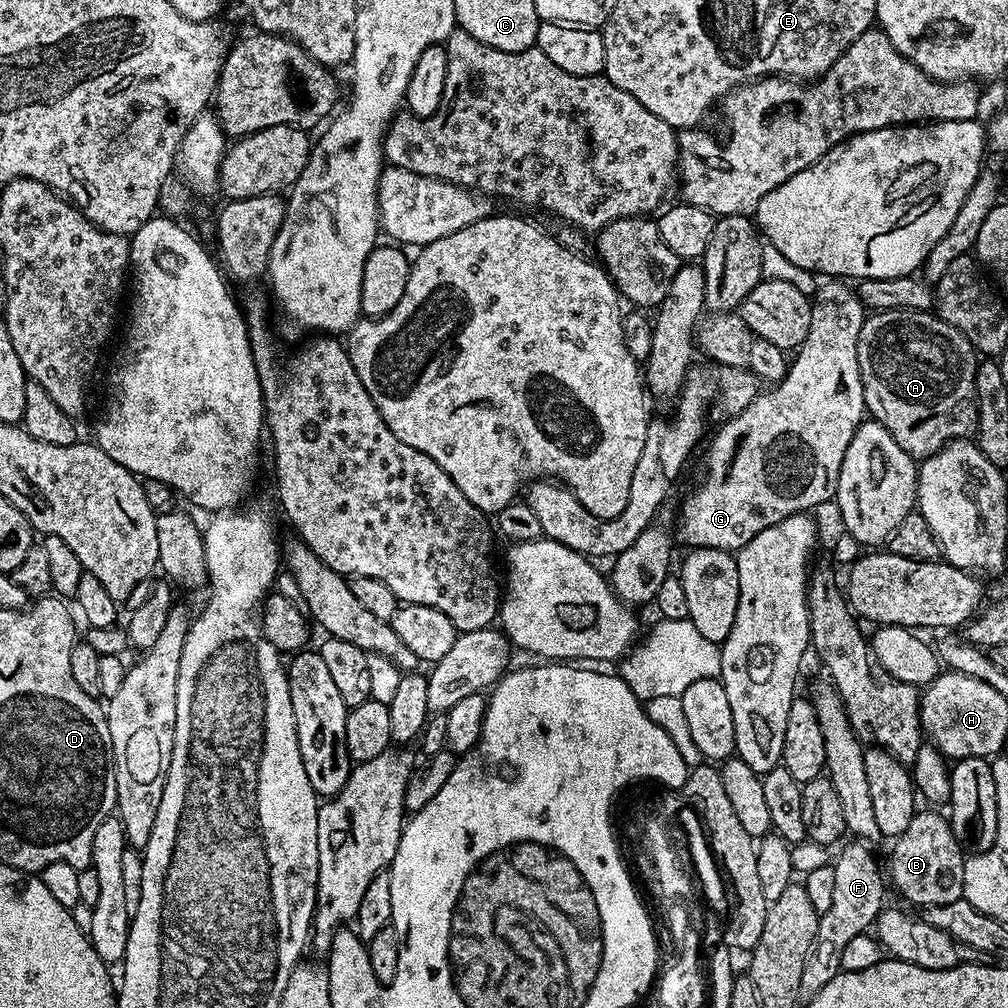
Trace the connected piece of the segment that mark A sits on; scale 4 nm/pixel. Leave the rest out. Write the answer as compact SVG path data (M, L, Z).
M895 308L894 310L872 312L865 315L864 325L858 334L858 354L856 357L858 358L858 370L862 374L862 394L864 395L864 407L867 415L882 426L886 426L886 430L890 430L890 438L894 438L894 442L898 442L898 446L902 446L902 450L906 450L906 454L910 454L913 460L917 462L925 460L928 456L933 456L938 450L942 450L947 444L951 444L953 440L963 440L975 433L978 353L961 332L954 330L954 326L942 322L939 316L932 312L915 312L909 308Z

